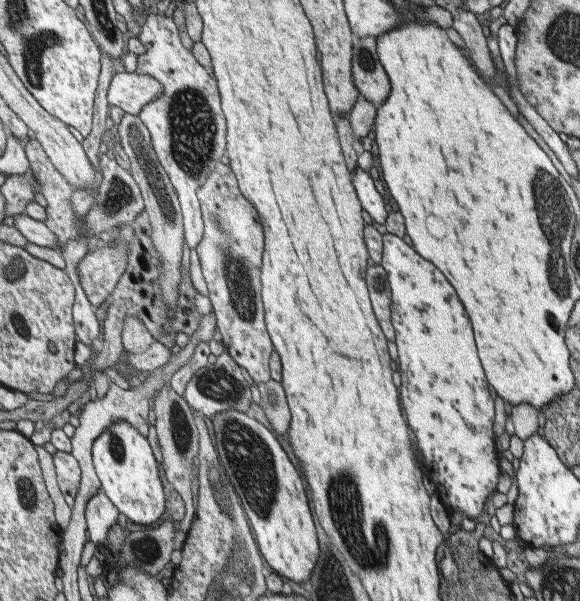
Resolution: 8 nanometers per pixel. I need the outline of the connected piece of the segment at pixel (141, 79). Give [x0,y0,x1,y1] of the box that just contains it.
[106,73,163,115]

